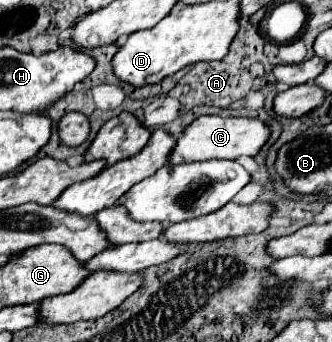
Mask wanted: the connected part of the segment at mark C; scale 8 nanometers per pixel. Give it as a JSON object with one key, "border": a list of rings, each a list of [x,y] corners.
{"border":[[[206,115],[196,119],[190,127],[186,127],[184,135],[178,139],[170,163],[194,163],[204,159],[238,159],[242,155],[258,155],[264,143],[268,141],[272,129],[262,119],[254,117],[218,117],[218,115]]]}

